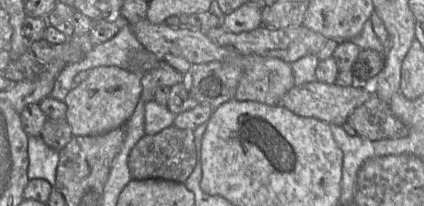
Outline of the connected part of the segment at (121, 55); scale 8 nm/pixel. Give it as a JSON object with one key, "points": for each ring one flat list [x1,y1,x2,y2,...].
{"points":[[122,17,121,22,119,23,120,29,112,39,100,44,96,44,90,52,85,54,82,60,73,64,83,65,78,67,82,68,82,71,89,71,99,66,118,66,129,69,129,66,131,65,132,54,144,49,144,46,136,39,136,36,133,34,130,25,122,22]]}

